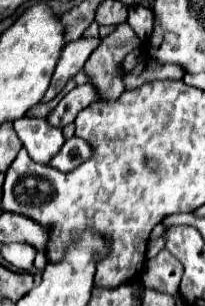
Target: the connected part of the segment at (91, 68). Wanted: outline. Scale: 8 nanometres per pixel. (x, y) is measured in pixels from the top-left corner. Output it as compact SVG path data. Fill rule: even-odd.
M122 23L112 35L100 41L86 61L84 71L90 75L90 83L98 89L102 99L116 99L122 95L122 61L136 47L140 47L140 39L128 23Z

